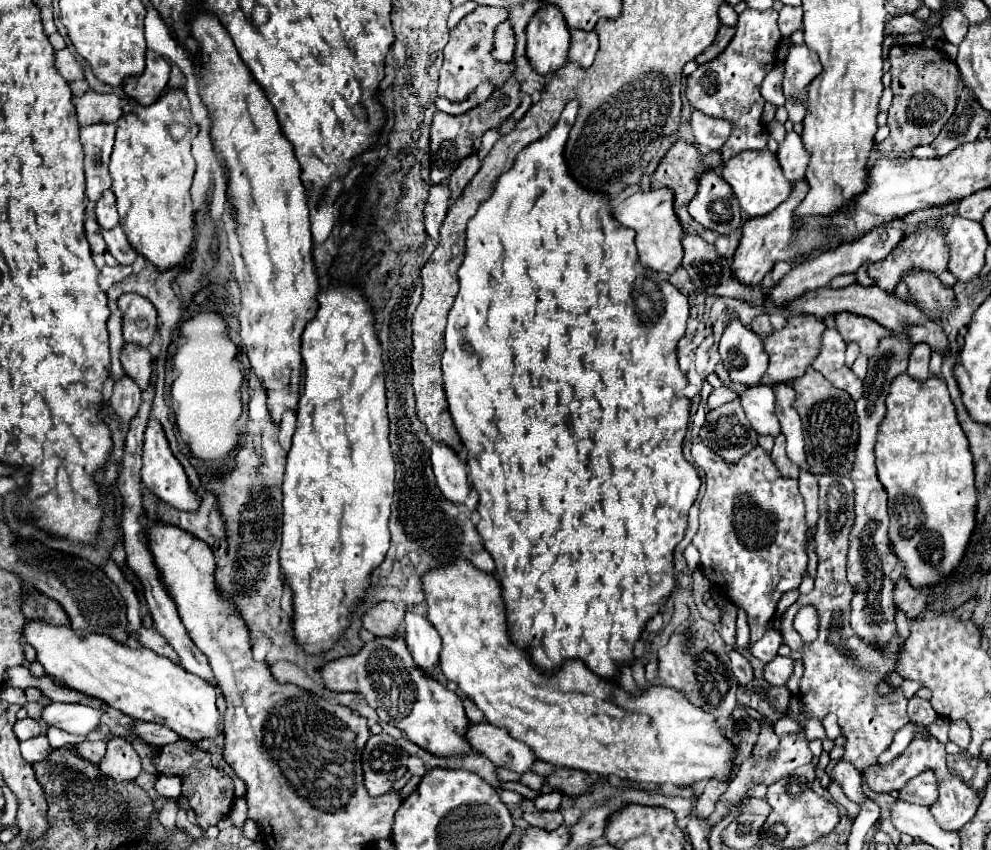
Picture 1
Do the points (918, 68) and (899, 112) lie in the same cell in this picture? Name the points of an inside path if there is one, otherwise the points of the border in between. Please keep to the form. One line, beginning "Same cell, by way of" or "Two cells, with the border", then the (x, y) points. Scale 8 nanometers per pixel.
Same cell, by way of (912, 76), (905, 97)

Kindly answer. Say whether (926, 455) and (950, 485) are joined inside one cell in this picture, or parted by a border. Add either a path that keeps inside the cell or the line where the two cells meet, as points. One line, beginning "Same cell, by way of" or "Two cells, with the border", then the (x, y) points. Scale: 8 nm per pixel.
Same cell, by way of (935, 472)

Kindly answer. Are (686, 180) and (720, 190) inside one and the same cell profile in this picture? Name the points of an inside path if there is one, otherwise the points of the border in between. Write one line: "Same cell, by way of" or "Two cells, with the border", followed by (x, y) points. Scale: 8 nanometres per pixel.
Two cells, with the border (719, 168), (709, 168), (702, 174), (699, 174), (697, 178), (698, 190), (695, 197), (689, 202), (687, 210), (701, 226), (720, 235)

